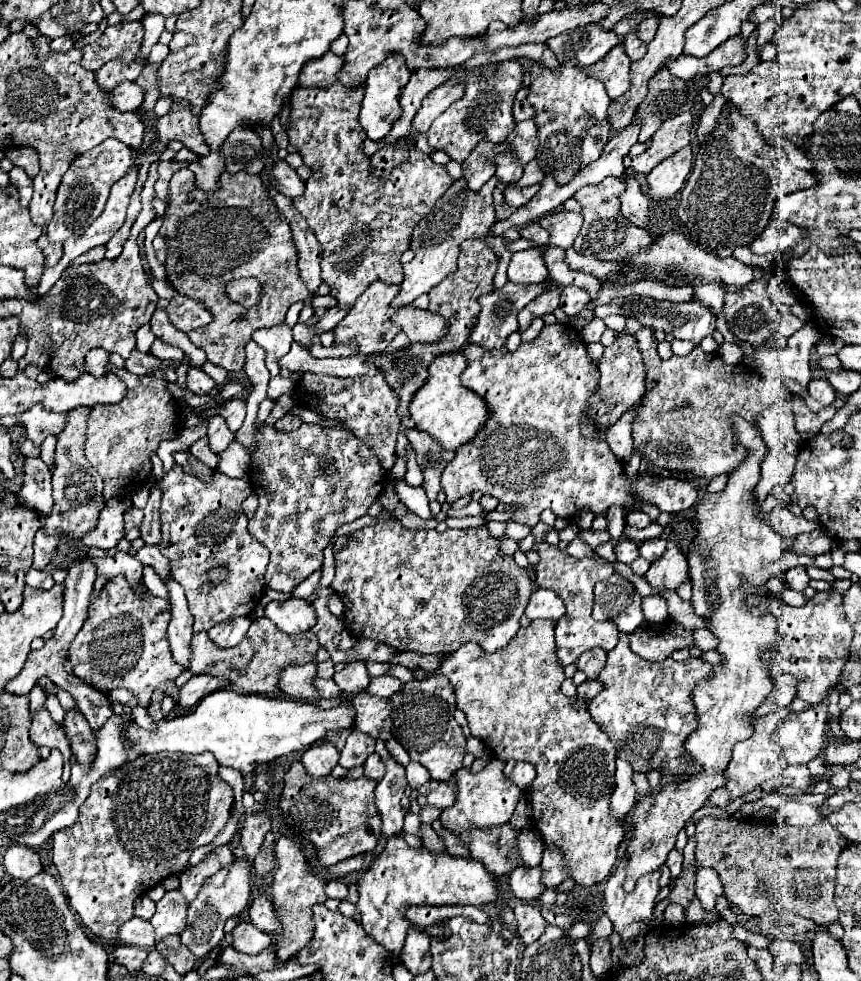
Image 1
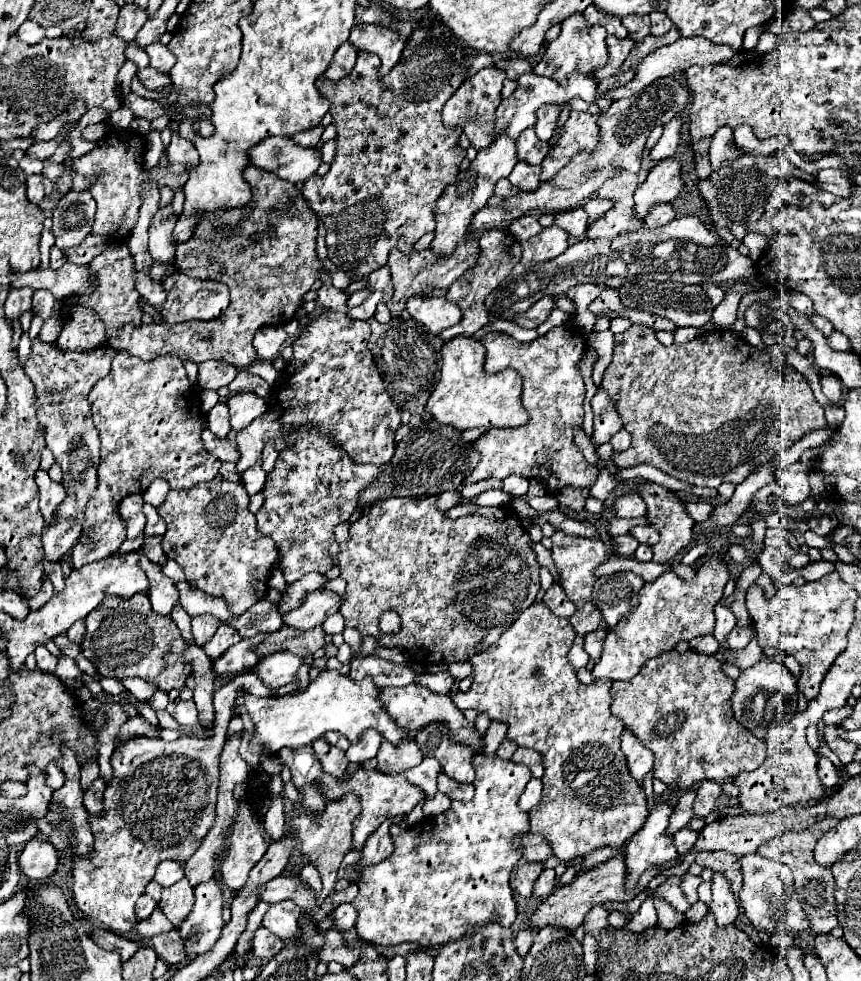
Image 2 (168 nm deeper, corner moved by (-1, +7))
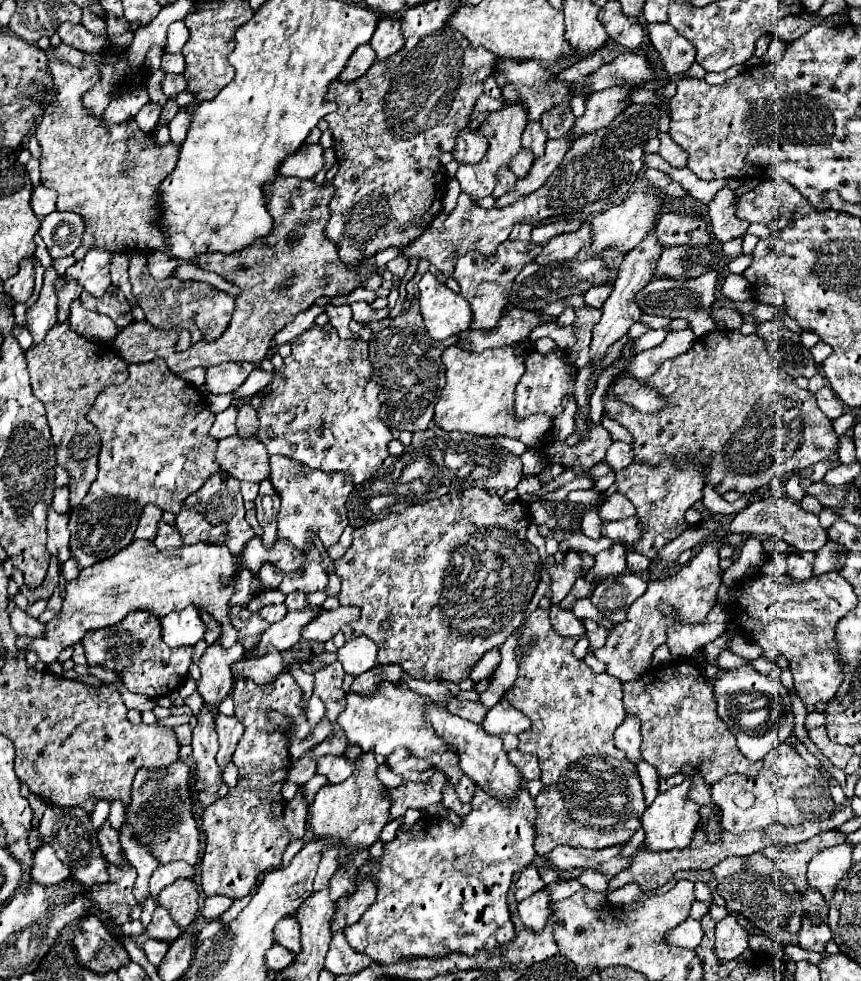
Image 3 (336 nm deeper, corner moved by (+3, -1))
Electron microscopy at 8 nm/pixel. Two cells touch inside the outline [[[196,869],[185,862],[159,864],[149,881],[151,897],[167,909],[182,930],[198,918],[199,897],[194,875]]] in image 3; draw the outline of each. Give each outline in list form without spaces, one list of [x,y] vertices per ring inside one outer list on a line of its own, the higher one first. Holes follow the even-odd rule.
[[[174,861],[168,864],[159,864],[149,881],[151,897],[156,901],[157,895],[162,891],[162,888],[172,885],[178,879],[194,880],[195,873],[196,869],[185,862]]]
[[[178,879],[162,888],[157,895],[157,904],[167,909],[171,919],[182,930],[198,918],[199,897],[195,881],[191,879]]]

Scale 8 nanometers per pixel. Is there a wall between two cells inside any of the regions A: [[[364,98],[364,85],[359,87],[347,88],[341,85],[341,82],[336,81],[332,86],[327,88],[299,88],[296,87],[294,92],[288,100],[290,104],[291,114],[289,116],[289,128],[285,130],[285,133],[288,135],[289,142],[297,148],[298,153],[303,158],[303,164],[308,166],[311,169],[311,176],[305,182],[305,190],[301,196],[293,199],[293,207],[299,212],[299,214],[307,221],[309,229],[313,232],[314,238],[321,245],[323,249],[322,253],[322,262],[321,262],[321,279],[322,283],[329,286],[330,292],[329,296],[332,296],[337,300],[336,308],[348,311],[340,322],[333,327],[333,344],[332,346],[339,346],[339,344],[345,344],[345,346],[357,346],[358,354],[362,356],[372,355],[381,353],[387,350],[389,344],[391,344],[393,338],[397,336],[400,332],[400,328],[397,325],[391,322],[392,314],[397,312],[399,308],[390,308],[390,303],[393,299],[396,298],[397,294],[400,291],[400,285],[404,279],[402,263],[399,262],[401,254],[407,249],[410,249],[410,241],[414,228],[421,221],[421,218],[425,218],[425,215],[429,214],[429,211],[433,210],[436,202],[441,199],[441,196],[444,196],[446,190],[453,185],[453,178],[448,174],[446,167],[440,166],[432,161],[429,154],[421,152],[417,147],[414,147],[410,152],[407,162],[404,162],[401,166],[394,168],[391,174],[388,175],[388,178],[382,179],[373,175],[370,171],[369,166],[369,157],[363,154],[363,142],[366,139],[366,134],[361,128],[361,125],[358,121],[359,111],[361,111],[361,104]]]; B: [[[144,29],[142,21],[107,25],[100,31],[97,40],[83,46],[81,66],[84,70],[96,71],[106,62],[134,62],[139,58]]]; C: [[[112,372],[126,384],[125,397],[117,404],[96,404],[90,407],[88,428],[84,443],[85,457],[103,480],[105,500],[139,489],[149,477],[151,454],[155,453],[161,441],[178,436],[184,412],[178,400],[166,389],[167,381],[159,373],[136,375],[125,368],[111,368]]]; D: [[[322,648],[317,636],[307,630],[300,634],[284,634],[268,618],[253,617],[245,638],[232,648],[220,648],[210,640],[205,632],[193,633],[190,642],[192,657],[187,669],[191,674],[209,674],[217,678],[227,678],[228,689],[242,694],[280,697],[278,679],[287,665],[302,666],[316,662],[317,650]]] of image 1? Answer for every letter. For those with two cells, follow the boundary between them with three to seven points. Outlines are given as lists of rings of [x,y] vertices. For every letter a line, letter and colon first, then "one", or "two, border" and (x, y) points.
A: two, border (399, 285), (378, 280), (373, 281), (347, 310)
B: one
C: one
D: one

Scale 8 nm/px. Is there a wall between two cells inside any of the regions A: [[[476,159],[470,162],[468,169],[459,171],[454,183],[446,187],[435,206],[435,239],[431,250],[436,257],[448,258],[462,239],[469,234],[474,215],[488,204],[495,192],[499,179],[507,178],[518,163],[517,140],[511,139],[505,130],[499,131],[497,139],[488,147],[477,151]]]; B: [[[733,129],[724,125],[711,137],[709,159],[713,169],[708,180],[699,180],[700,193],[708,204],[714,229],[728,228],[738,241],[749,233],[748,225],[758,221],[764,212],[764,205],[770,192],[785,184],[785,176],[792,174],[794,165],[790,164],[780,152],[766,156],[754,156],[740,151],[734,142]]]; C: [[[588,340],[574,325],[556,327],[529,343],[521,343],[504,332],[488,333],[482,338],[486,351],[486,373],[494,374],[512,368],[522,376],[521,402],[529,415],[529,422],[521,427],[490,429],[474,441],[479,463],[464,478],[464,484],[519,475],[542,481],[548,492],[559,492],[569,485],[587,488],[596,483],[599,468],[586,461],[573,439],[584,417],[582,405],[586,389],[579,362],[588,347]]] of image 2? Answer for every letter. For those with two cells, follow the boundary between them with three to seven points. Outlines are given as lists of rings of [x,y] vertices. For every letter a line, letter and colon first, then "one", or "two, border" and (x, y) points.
A: one
B: two, border (741, 151), (737, 159), (724, 163), (713, 172)
C: one

